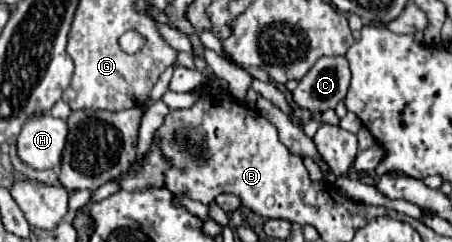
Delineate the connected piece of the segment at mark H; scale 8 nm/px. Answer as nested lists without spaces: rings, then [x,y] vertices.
[[[31,116],[17,136],[17,154],[31,168],[57,168],[65,148],[67,122],[51,116]]]

